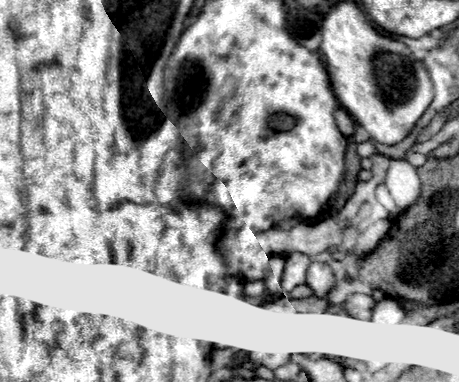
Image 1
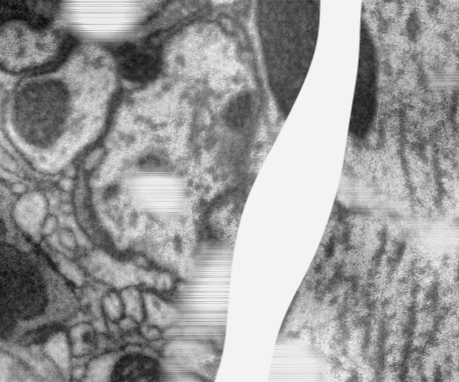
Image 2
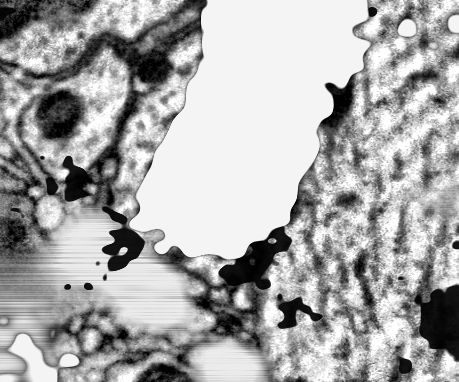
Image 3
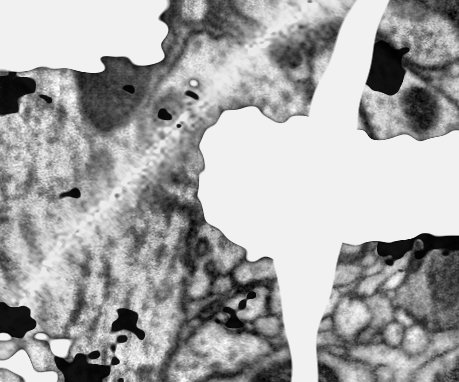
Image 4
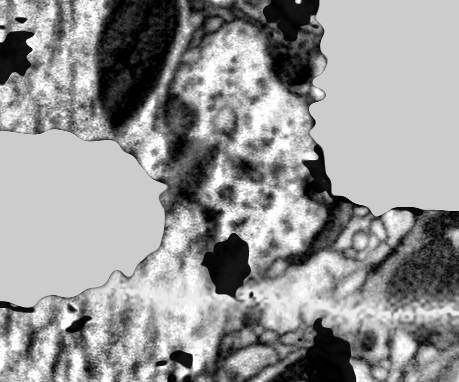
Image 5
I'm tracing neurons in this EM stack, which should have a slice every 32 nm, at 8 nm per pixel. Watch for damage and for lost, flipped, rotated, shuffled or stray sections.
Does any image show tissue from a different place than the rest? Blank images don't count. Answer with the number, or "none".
none

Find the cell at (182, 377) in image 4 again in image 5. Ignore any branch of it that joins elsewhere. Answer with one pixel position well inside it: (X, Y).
(245, 365)

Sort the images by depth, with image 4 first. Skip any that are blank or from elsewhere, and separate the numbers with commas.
4, 3, 1, 2, 5

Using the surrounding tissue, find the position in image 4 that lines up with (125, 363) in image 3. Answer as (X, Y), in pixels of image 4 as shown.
(354, 357)

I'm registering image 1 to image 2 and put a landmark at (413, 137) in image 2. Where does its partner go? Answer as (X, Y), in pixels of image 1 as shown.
(82, 134)

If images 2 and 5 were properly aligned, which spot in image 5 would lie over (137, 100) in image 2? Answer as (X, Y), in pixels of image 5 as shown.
(293, 102)

